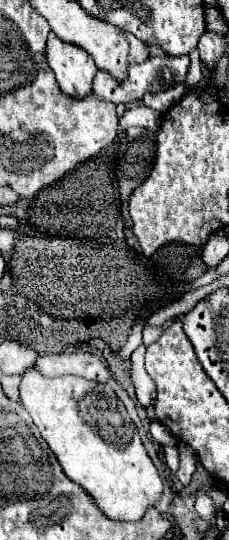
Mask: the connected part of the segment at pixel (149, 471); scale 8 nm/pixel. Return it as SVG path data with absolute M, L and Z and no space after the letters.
M30 369L20 383L20 401L54 451L64 475L80 485L104 515L116 521L140 521L158 503L164 483L140 441L134 421L110 385L72 375L48 379Z

